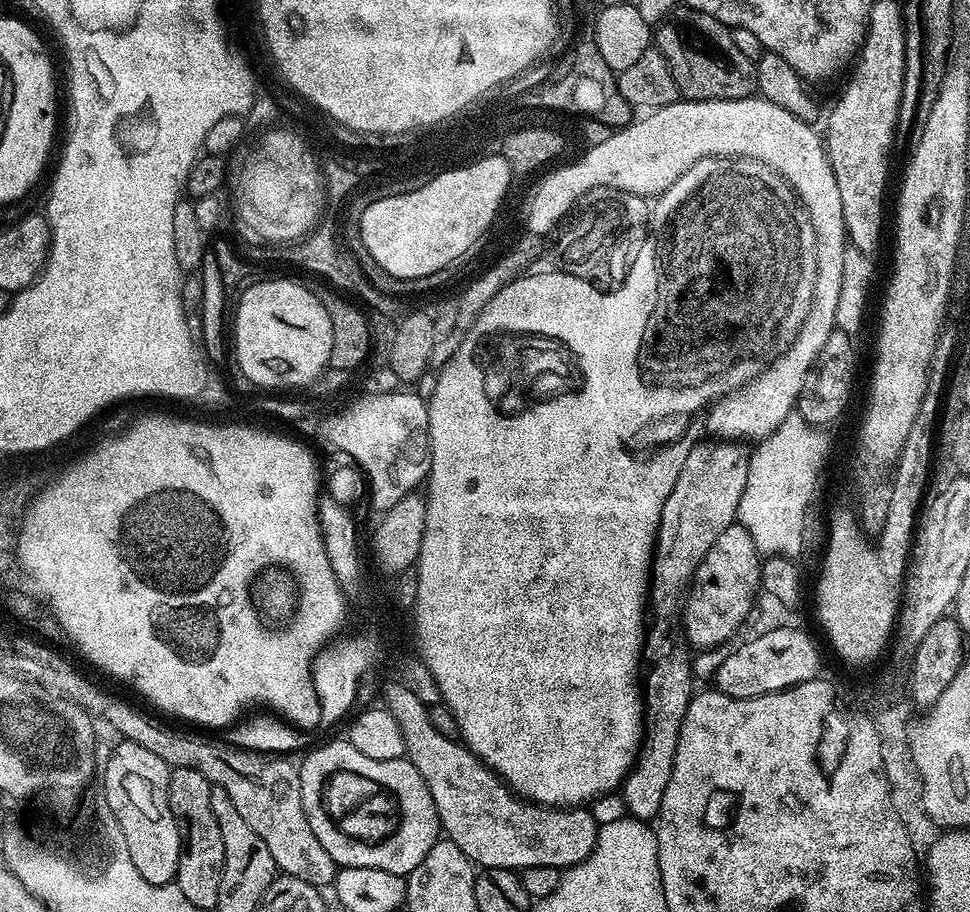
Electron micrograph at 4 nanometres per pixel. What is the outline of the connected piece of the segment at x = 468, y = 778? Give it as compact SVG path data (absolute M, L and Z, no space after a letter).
M399 682L385 686L384 700L383 703L394 722L398 722L398 730L402 730L404 756L412 763L414 770L422 774L422 782L426 782L426 790L430 790L430 798L434 798L443 835L452 840L454 846L458 846L458 850L462 850L462 854L466 854L466 858L471 860L473 865L481 869L523 870L530 866L554 866L563 870L580 864L594 850L598 820L587 812L587 807L546 808L542 804L534 804L531 800L516 795L459 739L438 734L438 730L434 730L434 722L430 722L429 705L423 704L421 699Z

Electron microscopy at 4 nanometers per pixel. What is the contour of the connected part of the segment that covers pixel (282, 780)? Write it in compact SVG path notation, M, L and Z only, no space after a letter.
M82 676L72 677L66 689L64 689L65 696L72 700L76 705L82 706L83 710L91 719L97 724L104 724L108 726L114 733L118 734L123 740L132 742L138 742L138 746L146 746L146 750L152 751L154 754L158 754L158 758L162 758L162 762L166 762L169 769L174 768L189 768L190 770L198 770L198 774L202 774L202 778L206 778L213 786L226 790L226 794L230 794L230 802L234 802L234 806L238 809L238 814L242 814L242 819L246 821L249 826L254 829L254 834L258 834L258 838L262 838L262 842L266 842L266 847L270 850L270 858L274 858L277 869L283 875L293 876L294 878L302 878L302 882L310 882L317 886L328 886L331 885L332 880L336 877L338 871L338 865L332 861L330 854L326 854L326 849L323 848L322 842L318 842L318 838L314 838L314 830L310 830L310 822L306 822L306 814L302 810L302 790L300 789L300 769L295 763L291 764L291 759L285 758L283 755L268 755L267 752L252 752L244 748L237 748L229 746L227 743L221 742L221 744L211 744L208 740L199 740L196 736L187 736L184 732L171 732L168 728L159 728L152 720L147 720L146 717L142 716L138 711L134 710L128 703L122 699L106 692L104 689L96 686L88 679Z

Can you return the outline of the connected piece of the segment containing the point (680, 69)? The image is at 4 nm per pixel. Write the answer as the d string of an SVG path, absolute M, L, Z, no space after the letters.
M681 6L657 27L654 42L659 51L667 58L675 85L685 100L692 101L724 101L750 97L757 93L757 73L755 63L739 51L732 41L731 29L712 15L696 11L687 6Z

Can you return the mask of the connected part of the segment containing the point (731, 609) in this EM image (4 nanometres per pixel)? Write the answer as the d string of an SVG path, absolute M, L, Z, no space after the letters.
M733 526L718 534L718 542L710 546L692 577L682 609L682 628L688 631L686 640L693 649L719 648L729 643L727 640L751 614L756 591L757 594L761 591L761 567L761 553L757 552L746 529Z

